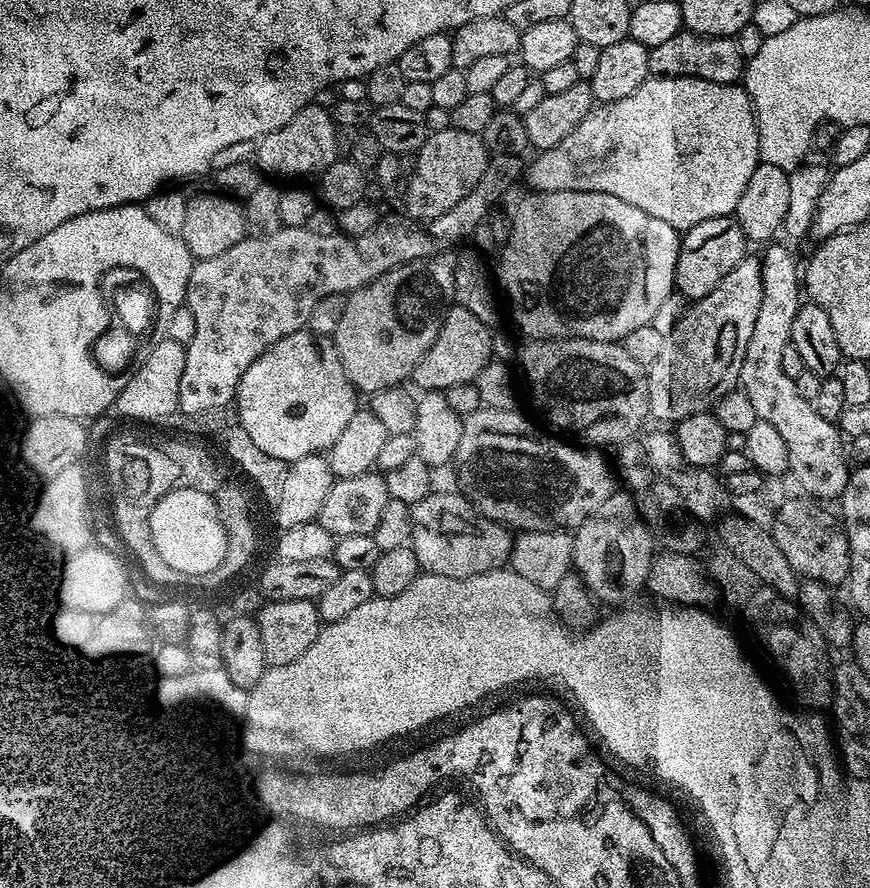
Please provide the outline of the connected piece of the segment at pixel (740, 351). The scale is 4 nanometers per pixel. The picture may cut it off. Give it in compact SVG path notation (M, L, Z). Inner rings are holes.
M752 254L745 256L742 262L738 262L738 266L734 266L734 270L730 270L730 274L726 274L726 278L722 278L722 282L717 288L710 290L710 294L706 294L700 300L695 301L695 303L689 307L688 311L685 312L679 320L675 321L674 327L670 332L668 349L654 361L648 372L648 389L650 390L650 406L648 410L653 417L657 416L660 420L679 422L699 412L707 412L713 406L719 405L720 401L723 400L725 394L730 391L731 388L737 387L737 385L741 383L740 375L744 372L744 364L747 365L749 363L748 348L752 345L754 326L758 322L760 307L764 302L764 265L759 259L755 260L754 256L755 255Z

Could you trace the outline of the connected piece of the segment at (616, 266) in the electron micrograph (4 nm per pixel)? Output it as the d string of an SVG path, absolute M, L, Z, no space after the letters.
M562 190L561 192L537 192L528 194L528 197L520 204L520 209L514 212L512 216L512 233L507 244L503 245L502 252L504 257L500 260L500 276L504 279L504 288L508 291L508 300L512 303L512 316L516 319L516 324L525 332L525 337L535 338L538 340L554 340L557 338L571 338L581 336L587 340L610 340L613 342L623 341L630 334L630 330L638 330L638 326L646 326L653 323L661 315L666 298L676 288L676 274L680 267L680 250L682 247L682 236L678 231L675 223L671 219L663 216L656 216L652 212L641 208L639 204L633 204L631 200L624 200L621 196L615 196L610 192L586 192L583 190Z

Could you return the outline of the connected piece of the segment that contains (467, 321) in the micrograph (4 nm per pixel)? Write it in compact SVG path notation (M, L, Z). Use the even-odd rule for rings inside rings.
M459 306L449 307L444 313L444 321L440 323L434 342L412 367L411 383L416 383L424 392L443 393L447 388L475 382L480 372L493 359L491 340L489 325L474 318L470 310Z

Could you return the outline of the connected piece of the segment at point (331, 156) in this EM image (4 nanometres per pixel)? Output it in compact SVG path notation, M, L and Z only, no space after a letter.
M313 102L307 108L303 108L298 114L294 114L294 118L290 118L290 122L286 122L286 126L282 126L278 130L274 130L268 136L255 145L256 160L254 164L257 169L265 177L276 178L272 176L281 176L282 179L288 180L284 182L296 182L299 176L312 176L326 171L331 165L336 163L338 157L336 155L336 137L338 129L336 123L332 121L332 113L327 107L319 108L319 103Z

